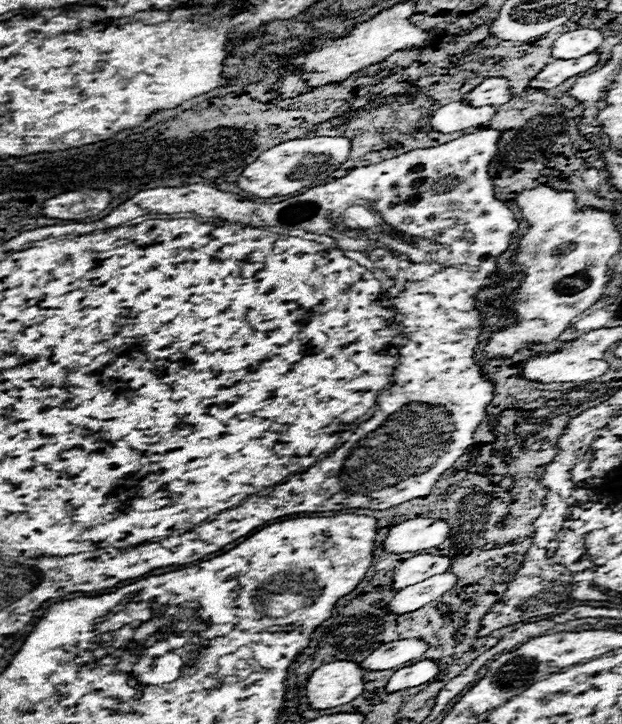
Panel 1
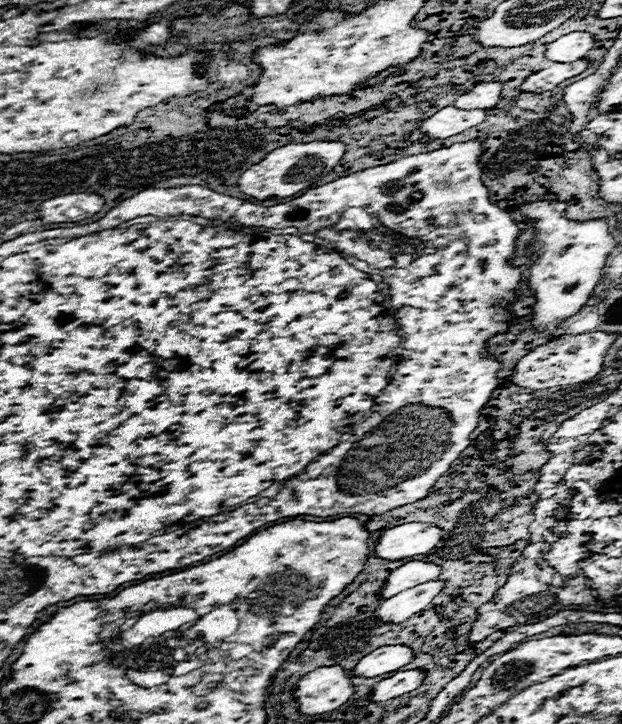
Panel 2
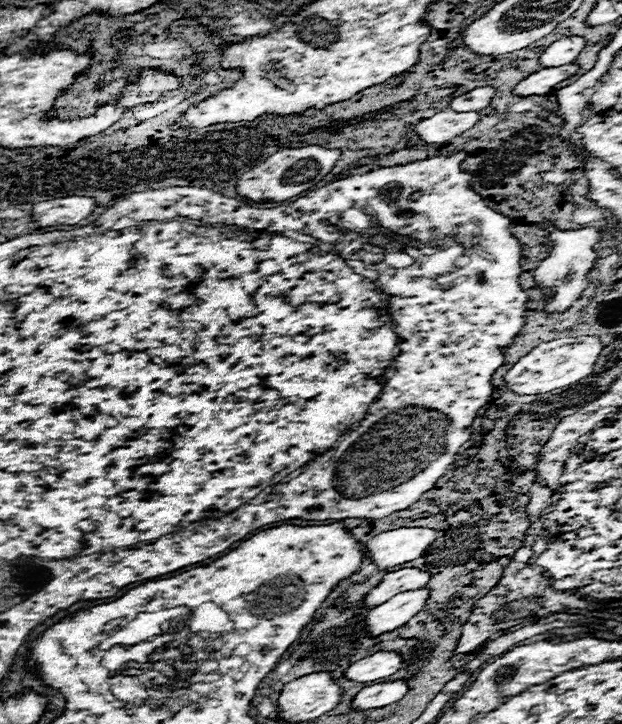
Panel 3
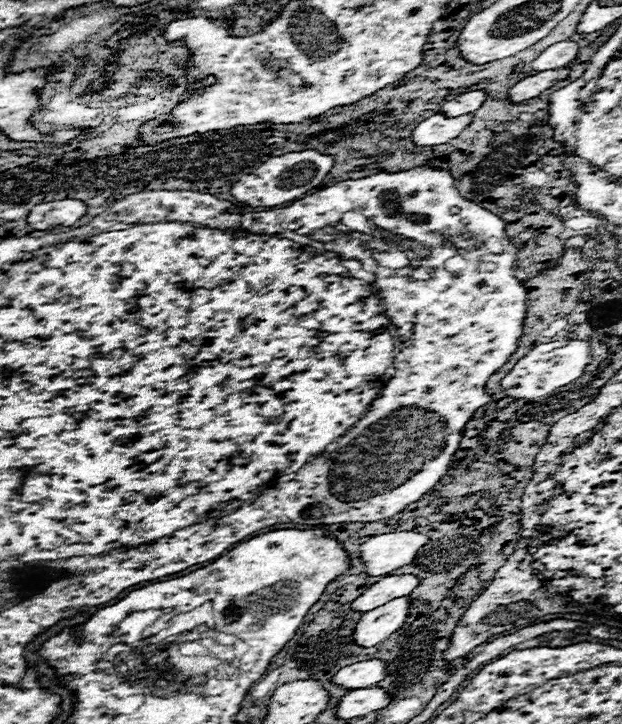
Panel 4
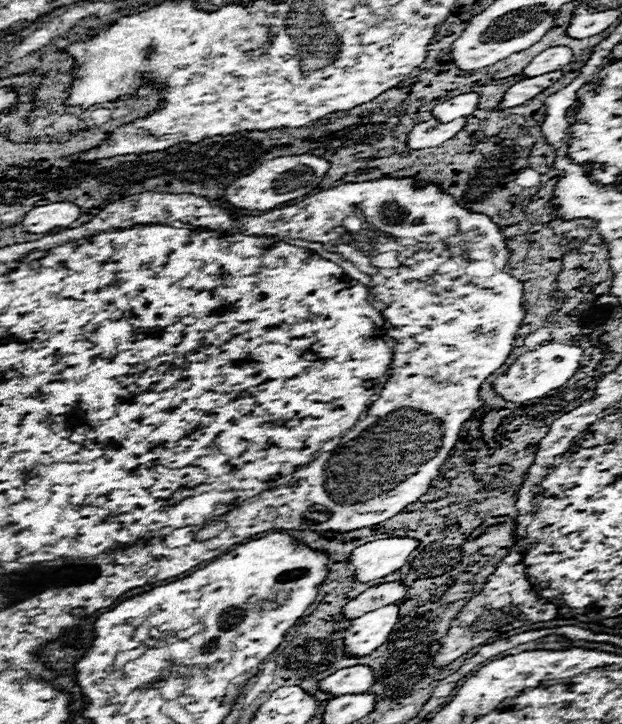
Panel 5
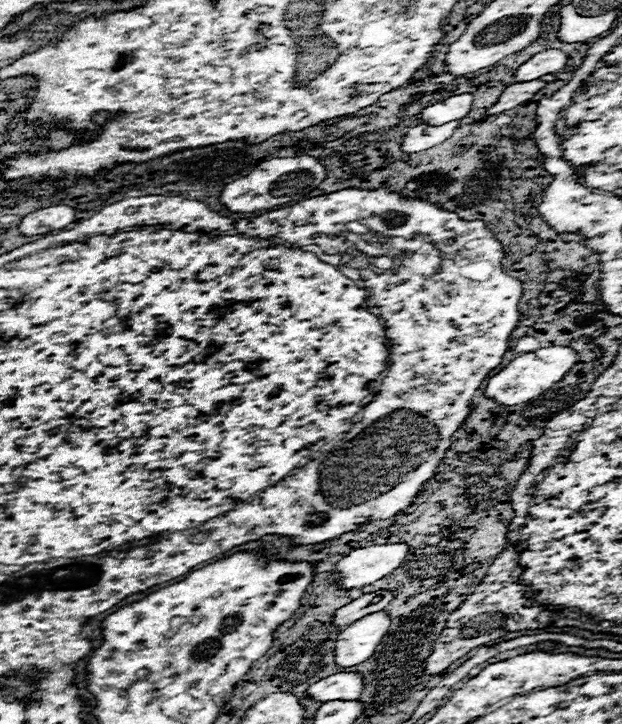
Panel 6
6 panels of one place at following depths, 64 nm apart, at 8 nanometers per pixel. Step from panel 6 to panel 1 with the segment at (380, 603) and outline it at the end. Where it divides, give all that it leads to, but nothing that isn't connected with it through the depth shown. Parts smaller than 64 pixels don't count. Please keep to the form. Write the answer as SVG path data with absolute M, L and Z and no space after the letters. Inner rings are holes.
M418 554L410 560L404 560L396 570L394 570L394 588L406 588L412 584L418 584L420 580L426 580L428 576L446 572L450 566L448 558L442 556L430 556L430 554Z

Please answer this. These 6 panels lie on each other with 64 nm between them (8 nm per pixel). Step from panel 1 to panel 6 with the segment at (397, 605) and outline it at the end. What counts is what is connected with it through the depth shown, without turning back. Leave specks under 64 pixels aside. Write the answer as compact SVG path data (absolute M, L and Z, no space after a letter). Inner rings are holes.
M384 610L364 616L362 620L344 628L334 644L334 662L340 668L352 668L368 660L384 634L390 628L390 618Z

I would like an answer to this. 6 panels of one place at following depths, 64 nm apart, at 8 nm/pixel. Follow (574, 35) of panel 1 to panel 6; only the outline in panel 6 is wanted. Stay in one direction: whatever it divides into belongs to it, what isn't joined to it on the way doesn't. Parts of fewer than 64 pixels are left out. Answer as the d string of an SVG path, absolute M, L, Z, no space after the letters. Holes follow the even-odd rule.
M544 50L534 54L530 60L526 60L522 66L514 70L514 82L520 80L536 80L544 74L556 74L560 72L568 62L568 56L562 50Z

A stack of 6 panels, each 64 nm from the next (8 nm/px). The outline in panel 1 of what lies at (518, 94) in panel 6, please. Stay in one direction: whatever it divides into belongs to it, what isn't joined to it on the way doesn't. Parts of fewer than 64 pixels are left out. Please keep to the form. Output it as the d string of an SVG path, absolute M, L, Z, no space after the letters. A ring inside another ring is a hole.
M596 52L576 58L576 60L554 60L552 64L548 64L540 74L536 74L536 78L530 80L528 88L538 88L538 90L550 90L554 86L558 86L560 82L582 74L586 70L590 70L592 66L596 66L598 56Z

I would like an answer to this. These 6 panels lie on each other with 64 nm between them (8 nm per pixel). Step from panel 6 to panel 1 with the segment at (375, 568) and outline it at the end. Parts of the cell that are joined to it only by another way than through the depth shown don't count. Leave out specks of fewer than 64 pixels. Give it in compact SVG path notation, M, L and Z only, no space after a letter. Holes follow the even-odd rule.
M414 518L390 528L386 540L382 542L384 552L404 554L404 552L422 552L428 548L440 546L450 534L450 528L442 520L432 518Z

